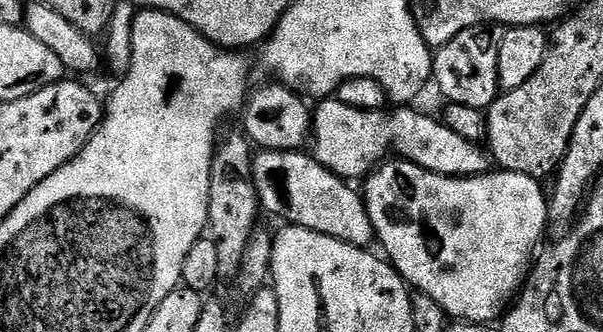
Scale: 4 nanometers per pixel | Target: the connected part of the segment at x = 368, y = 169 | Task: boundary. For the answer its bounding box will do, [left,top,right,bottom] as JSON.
[311,96,491,180]

